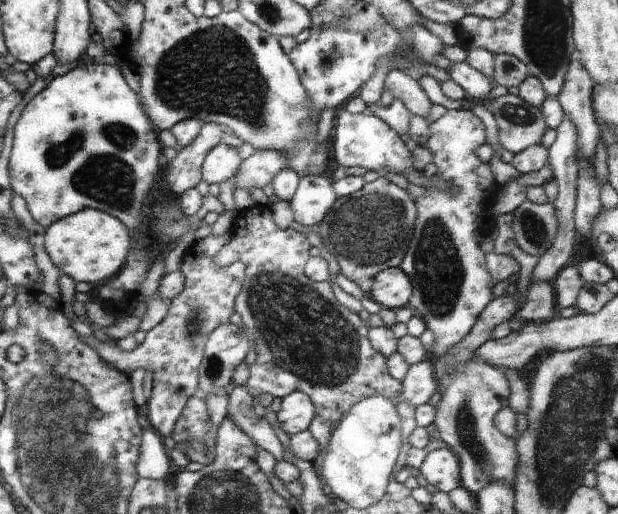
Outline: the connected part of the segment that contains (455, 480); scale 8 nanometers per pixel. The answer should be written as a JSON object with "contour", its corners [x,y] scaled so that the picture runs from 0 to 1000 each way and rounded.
{"contour":[[[722,866],[696,875],[678,914],[680,934],[709,955],[725,959],[746,946],[743,893]]]}

